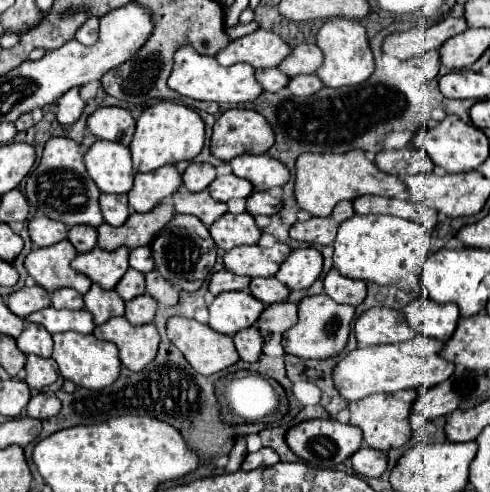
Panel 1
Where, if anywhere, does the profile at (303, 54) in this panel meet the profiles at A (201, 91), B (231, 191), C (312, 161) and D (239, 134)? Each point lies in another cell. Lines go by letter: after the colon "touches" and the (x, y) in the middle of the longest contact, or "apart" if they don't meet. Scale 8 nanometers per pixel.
A: apart
B: apart
C: apart
D: apart

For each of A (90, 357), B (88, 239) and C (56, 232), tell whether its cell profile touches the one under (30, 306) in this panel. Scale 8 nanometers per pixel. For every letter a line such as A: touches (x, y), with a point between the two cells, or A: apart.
A: apart
B: apart
C: apart

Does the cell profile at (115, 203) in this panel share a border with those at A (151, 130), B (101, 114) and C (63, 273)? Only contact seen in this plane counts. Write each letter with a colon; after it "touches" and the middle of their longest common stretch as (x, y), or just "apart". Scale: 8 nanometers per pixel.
A: apart
B: apart
C: apart

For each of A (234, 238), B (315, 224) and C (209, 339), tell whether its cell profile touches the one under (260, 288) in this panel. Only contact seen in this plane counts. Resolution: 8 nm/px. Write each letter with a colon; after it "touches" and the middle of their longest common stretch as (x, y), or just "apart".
A: apart
B: apart
C: apart

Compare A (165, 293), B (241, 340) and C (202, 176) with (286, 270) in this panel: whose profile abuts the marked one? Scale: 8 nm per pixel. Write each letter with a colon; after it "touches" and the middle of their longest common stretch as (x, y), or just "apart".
A: apart
B: apart
C: apart

